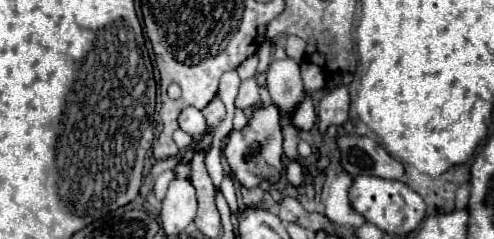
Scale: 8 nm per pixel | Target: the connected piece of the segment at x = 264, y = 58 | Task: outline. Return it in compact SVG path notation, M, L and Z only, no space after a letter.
M271 40L263 42L263 46L259 48L257 56L259 56L259 66L257 66L255 74L263 74L267 70L267 66L269 66L269 62L271 62Z

